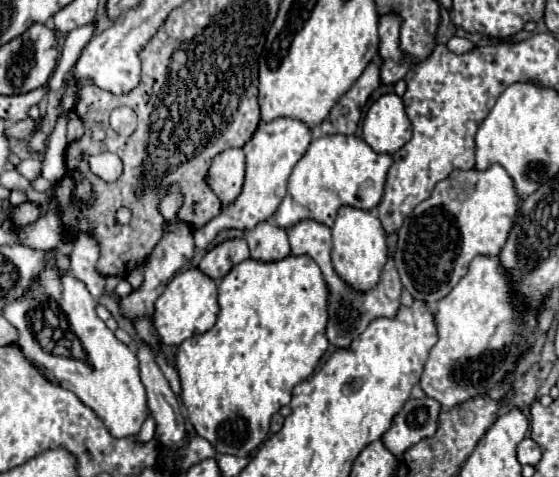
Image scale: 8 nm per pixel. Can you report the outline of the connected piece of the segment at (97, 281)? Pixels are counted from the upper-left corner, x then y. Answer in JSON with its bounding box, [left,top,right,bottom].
[70,233,106,297]

